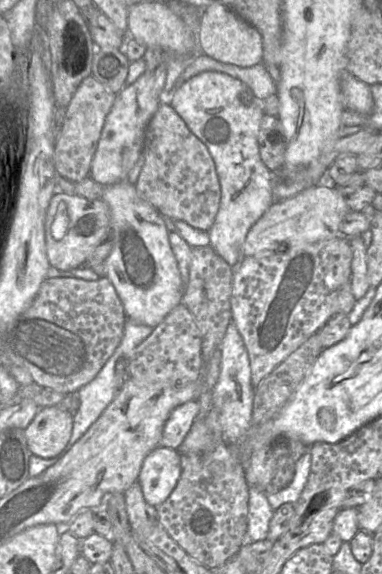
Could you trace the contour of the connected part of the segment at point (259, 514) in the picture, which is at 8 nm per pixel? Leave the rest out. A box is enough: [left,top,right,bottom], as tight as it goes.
[247,485,275,541]

